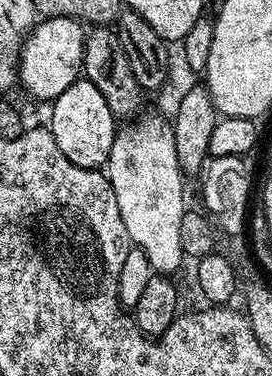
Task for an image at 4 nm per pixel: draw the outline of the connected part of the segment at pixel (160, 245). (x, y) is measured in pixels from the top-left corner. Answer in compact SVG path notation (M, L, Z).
M145 116L132 121L128 126L118 127L117 136L113 139L111 154L107 165L109 185L115 190L115 202L119 202L119 214L123 214L123 226L129 235L130 245L139 247L147 254L154 273L177 274L181 260L186 259L183 245L179 242L179 222L187 211L185 204L186 177L175 158L175 134L173 125L161 116Z

